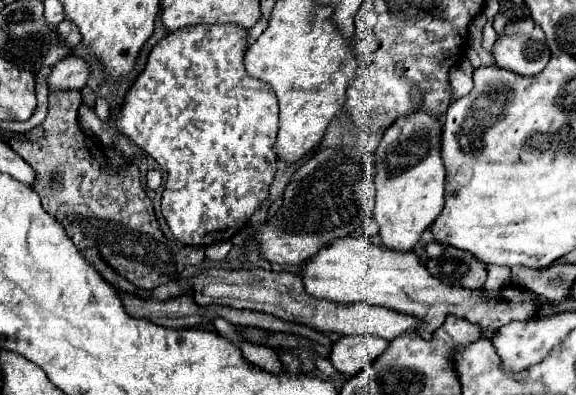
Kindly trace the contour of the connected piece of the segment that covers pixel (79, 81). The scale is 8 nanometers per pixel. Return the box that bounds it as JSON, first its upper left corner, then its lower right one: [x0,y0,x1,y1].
[48,56,90,90]

